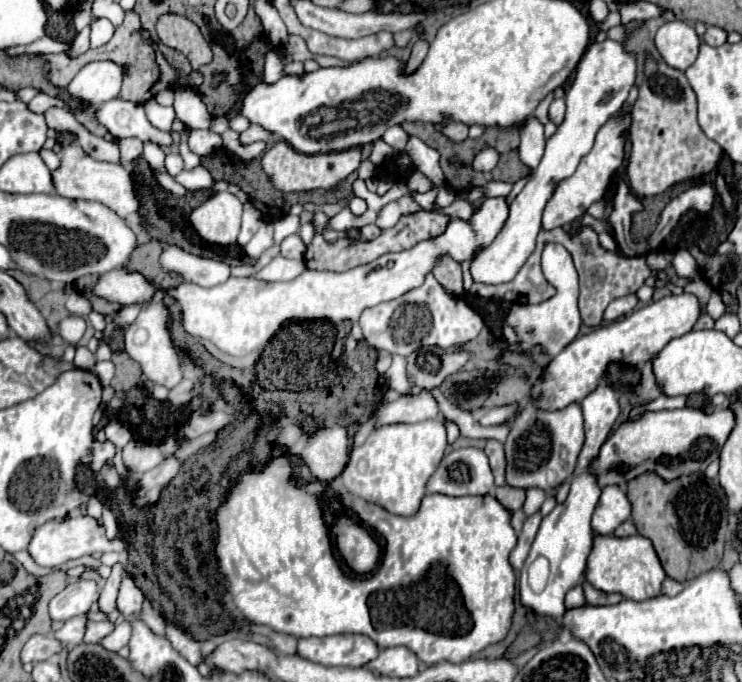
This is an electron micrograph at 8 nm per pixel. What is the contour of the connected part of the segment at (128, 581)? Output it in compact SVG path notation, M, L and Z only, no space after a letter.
M124 576L122 586L120 586L120 594L118 594L118 610L124 616L130 616L134 612L138 612L144 604L144 594L142 590L134 584L134 580L130 576Z

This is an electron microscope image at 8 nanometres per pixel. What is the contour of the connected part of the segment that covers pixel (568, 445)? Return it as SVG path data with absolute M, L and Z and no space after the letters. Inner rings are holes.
M578 404L566 406L564 410L524 410L510 430L510 436L504 444L506 448L506 480L508 486L514 488L530 488L538 486L546 492L550 488L560 486L566 478L572 476L576 468L578 454L584 444L584 426L582 426L582 410Z

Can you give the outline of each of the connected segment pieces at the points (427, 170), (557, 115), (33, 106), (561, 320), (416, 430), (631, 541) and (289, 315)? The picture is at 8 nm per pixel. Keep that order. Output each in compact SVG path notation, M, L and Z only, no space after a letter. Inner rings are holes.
M410 136L410 138L408 138L408 144L406 144L406 154L412 158L414 168L416 168L418 172L426 174L436 186L446 186L446 178L444 178L444 174L442 174L442 170L440 170L440 166L438 166L440 154L438 154L436 150L428 148L426 144L424 144L424 148L422 148L420 138Z
M556 98L556 100L552 100L552 104L550 104L550 120L552 120L556 126L564 120L564 108L566 108L564 98Z
M38 94L38 96L34 96L32 98L32 102L28 104L30 106L30 110L34 110L34 112L38 112L38 114L44 114L50 106L62 107L71 112L71 110L64 102L64 100L60 100L60 98L52 98L52 96L48 96L48 94Z
M548 244L542 252L542 270L548 270L548 282L556 286L556 296L550 300L528 306L528 304L514 304L508 312L508 324L512 324L518 332L518 342L524 344L524 348L530 348L534 344L542 344L546 354L558 354L568 342L572 342L578 336L580 330L580 312L578 312L578 274L572 262L572 256L568 250L560 244Z
M440 420L418 424L392 424L376 428L362 446L350 452L350 462L340 474L342 486L366 502L372 502L396 516L418 512L426 496L426 482L436 472L446 450L446 428Z
M640 534L628 538L594 536L594 546L586 566L586 580L602 592L618 592L630 600L648 600L660 594L666 572L652 542Z
M488 198L482 202L482 210L476 212L470 222L452 218L442 236L420 242L412 250L384 254L384 258L378 258L368 266L358 266L342 274L304 270L290 282L266 282L252 276L230 276L224 284L212 288L182 282L168 294L182 304L182 320L188 334L200 340L210 340L226 354L246 356L250 352L262 350L288 320L326 318L330 322L350 320L352 324L356 324L364 306L376 306L420 286L420 282L424 282L424 274L432 272L432 266L440 256L448 254L458 262L464 262L474 254L478 246L488 246L500 232L504 218L508 218L508 206L504 198Z

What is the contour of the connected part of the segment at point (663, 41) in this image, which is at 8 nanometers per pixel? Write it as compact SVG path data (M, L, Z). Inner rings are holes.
M682 20L664 22L656 32L656 48L664 62L672 68L686 70L698 54L700 38L692 24Z

